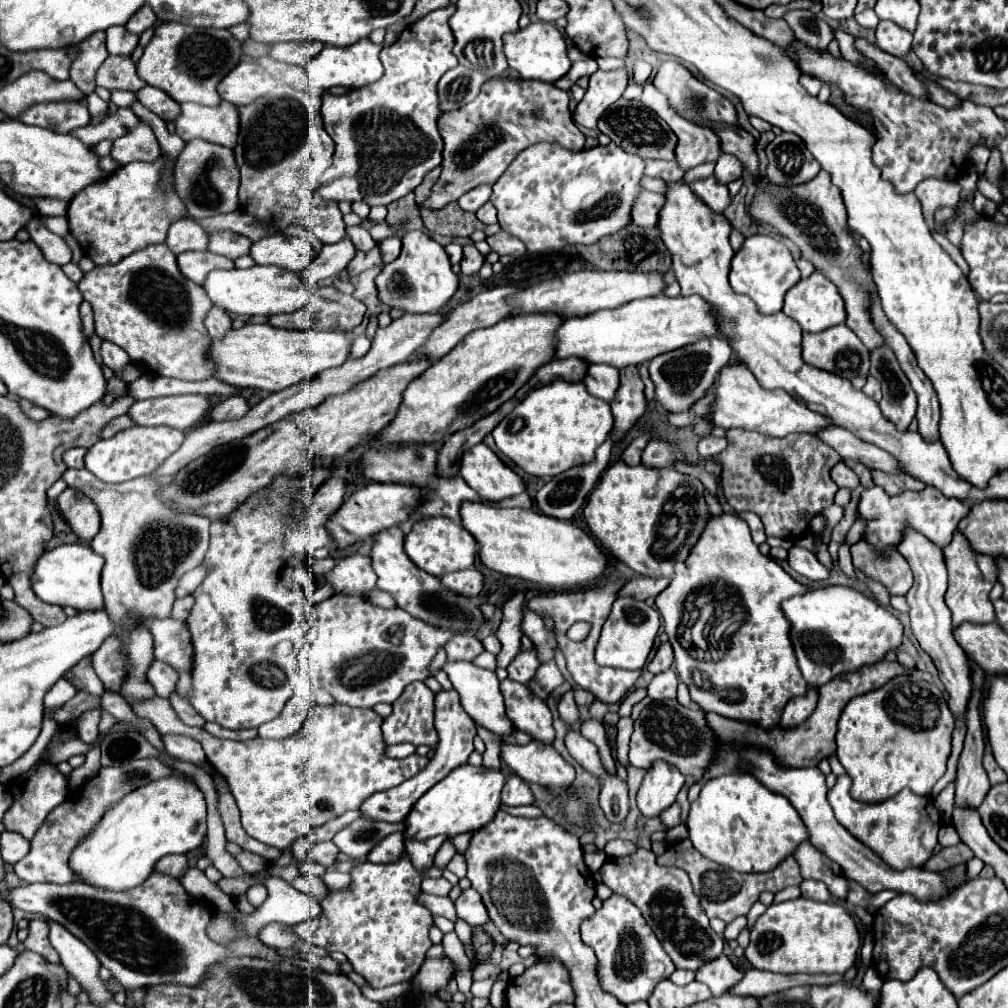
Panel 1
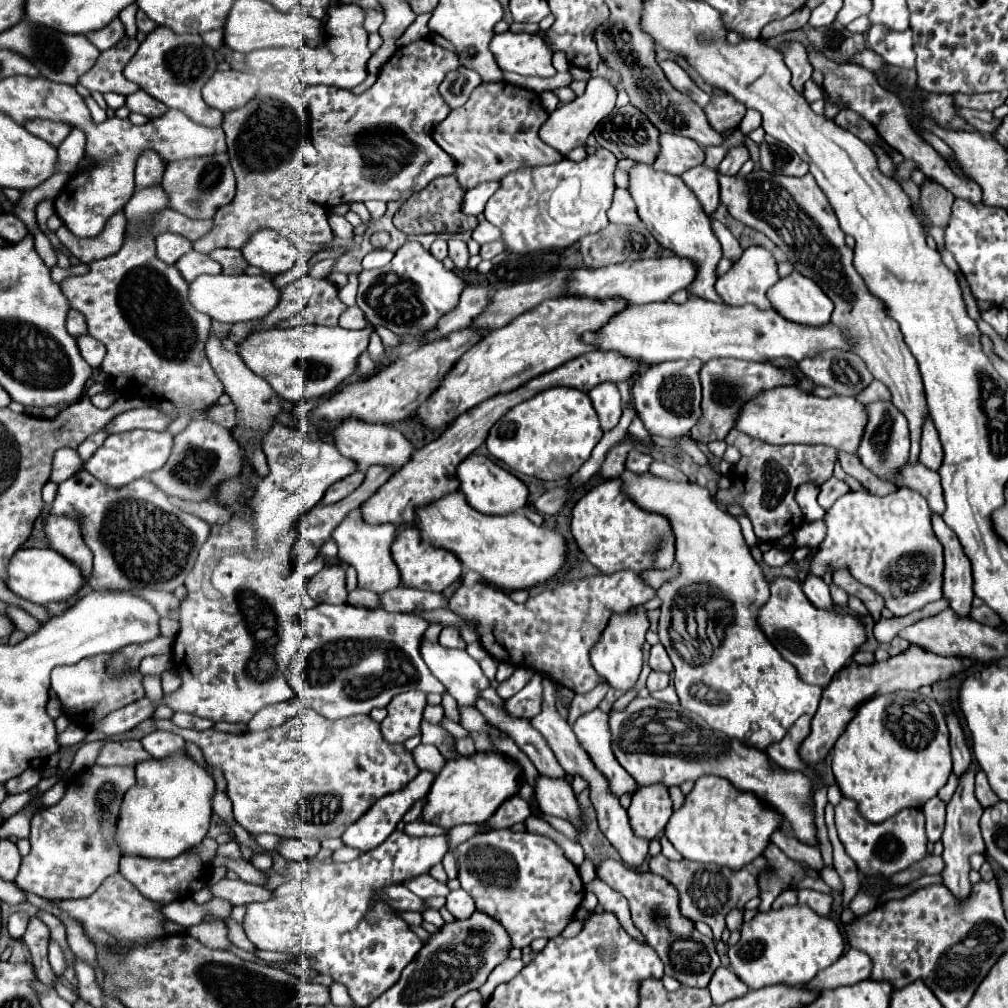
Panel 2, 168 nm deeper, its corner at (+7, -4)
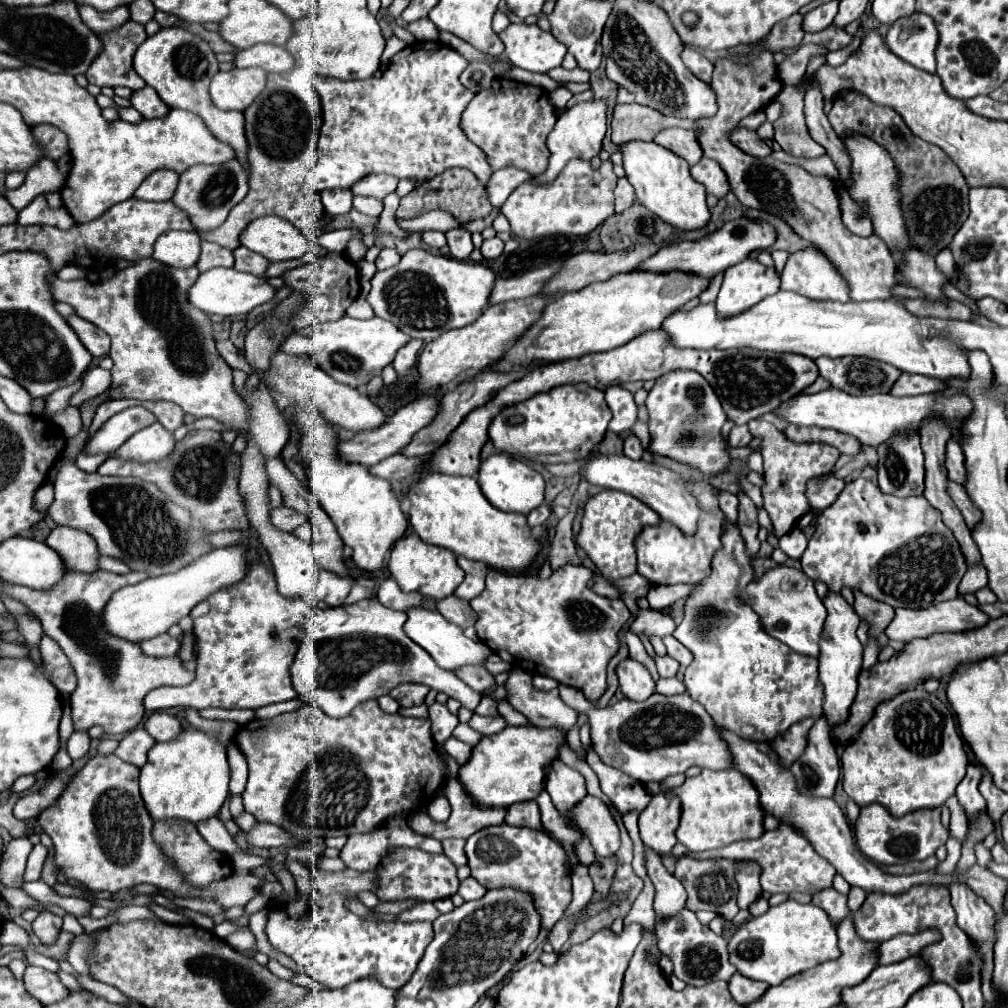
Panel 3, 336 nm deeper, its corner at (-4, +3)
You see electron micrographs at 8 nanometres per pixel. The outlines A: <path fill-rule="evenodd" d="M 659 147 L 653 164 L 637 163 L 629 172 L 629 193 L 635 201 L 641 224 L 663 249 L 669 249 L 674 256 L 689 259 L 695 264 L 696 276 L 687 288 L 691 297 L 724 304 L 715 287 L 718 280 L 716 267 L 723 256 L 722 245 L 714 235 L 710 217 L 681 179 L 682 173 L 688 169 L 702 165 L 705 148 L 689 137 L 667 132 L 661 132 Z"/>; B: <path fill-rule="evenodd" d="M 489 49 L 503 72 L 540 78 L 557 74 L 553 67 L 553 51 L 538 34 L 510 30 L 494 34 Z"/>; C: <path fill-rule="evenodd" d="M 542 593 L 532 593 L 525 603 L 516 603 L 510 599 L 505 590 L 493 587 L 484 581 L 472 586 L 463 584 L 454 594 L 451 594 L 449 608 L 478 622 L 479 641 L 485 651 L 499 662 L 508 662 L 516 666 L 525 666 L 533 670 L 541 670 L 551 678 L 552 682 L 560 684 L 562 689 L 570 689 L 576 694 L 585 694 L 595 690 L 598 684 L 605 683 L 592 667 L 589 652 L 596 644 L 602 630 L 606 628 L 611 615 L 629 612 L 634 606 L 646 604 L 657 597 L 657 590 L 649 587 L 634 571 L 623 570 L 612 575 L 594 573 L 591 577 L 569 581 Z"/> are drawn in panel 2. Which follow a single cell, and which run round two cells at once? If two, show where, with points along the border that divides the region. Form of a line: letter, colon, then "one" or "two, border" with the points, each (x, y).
A: two, border (652, 164), (651, 166), (655, 170), (680, 176)
B: one
C: one

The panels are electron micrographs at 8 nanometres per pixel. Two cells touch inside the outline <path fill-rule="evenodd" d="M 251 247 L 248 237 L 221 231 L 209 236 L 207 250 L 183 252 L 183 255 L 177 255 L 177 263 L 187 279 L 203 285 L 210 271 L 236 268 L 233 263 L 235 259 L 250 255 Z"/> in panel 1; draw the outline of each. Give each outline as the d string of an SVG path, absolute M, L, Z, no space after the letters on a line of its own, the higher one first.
M221 231L219 234L209 236L207 250L234 262L238 257L250 255L251 247L252 242L248 237L232 233L232 231Z
M208 250L183 252L183 255L177 255L177 263L181 273L198 285L203 285L210 271L236 268L231 259Z

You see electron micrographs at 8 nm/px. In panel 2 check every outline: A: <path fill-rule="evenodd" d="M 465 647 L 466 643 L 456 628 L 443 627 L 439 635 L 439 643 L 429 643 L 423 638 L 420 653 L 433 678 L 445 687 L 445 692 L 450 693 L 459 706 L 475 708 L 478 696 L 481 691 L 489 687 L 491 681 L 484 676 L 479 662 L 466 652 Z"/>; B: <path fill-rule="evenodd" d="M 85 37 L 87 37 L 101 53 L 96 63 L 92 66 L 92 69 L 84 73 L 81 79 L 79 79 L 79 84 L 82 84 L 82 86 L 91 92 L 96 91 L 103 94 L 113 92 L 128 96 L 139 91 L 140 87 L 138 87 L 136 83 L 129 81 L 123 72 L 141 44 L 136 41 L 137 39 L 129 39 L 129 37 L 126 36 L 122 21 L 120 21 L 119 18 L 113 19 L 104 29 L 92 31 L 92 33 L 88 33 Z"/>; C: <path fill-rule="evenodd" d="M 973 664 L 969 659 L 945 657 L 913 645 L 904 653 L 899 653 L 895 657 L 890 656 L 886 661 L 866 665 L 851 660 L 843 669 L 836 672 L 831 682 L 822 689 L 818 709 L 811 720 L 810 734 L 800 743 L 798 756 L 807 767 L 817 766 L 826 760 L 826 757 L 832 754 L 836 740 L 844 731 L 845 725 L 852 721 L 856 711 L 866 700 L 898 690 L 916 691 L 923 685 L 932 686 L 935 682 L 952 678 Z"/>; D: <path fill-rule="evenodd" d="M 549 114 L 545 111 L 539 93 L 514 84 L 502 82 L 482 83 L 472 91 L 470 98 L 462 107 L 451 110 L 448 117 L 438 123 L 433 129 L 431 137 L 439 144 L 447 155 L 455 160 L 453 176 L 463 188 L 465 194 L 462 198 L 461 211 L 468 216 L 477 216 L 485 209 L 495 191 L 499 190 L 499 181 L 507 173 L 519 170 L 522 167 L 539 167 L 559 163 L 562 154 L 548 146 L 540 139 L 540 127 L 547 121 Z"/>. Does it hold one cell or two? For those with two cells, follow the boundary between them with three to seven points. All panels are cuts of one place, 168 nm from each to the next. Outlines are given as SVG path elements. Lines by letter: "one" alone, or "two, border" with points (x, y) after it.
A: two, border (438, 644), (448, 648), (464, 650)
B: two, border (125, 35), (113, 46), (101, 52)
C: one
D: two, border (498, 182), (484, 181), (465, 192)

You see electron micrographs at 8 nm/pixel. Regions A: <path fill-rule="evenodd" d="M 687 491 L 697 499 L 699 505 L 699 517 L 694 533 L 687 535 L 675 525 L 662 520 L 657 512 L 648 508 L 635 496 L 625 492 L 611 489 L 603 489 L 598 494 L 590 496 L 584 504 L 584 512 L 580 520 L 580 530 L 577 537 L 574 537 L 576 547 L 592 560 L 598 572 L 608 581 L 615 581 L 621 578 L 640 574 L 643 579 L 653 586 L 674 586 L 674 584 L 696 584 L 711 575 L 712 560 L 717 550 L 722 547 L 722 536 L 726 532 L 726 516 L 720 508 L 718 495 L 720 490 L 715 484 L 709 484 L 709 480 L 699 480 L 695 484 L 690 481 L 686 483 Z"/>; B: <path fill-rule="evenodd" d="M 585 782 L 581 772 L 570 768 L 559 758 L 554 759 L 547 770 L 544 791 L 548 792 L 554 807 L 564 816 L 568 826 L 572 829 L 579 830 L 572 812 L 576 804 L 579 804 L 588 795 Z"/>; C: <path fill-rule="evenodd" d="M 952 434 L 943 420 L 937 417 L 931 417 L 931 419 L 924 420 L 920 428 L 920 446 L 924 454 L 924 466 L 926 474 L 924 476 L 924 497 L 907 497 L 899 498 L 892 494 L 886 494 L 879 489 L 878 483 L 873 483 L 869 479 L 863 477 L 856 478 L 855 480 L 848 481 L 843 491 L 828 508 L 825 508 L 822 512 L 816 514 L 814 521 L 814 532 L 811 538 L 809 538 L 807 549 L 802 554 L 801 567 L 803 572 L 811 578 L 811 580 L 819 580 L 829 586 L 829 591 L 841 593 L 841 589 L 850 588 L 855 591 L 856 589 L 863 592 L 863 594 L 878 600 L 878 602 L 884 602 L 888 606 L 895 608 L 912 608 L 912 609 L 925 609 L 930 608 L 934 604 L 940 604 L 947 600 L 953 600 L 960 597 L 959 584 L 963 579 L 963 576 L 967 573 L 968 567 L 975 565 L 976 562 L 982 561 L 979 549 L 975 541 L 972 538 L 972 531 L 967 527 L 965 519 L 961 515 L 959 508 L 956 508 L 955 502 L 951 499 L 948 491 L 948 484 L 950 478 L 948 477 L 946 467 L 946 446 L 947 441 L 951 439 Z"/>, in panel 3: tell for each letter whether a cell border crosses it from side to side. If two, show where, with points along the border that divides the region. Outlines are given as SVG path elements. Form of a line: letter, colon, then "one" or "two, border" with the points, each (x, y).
A: two, border (660, 519), (656, 524), (647, 524), (634, 538), (633, 547), (637, 558), (637, 572)
B: one
C: two, border (924, 497), (951, 530), (968, 566)

